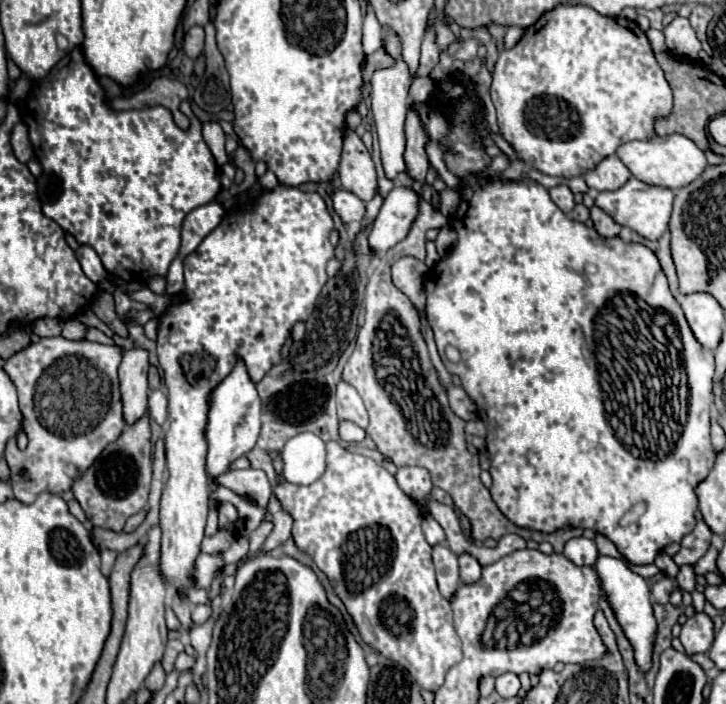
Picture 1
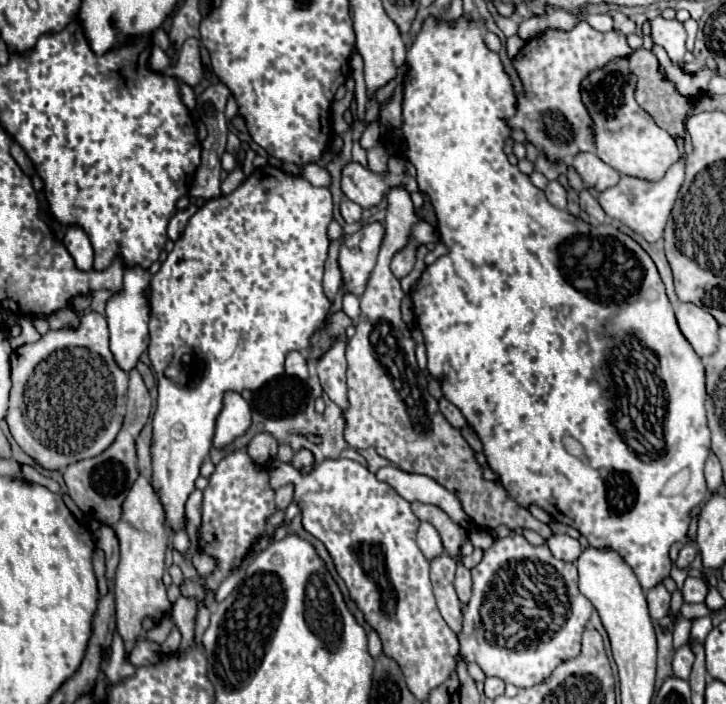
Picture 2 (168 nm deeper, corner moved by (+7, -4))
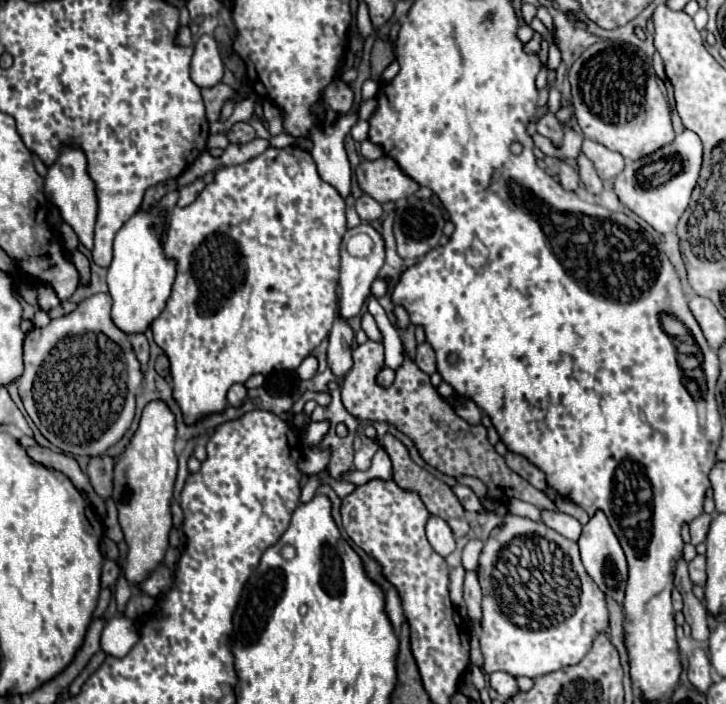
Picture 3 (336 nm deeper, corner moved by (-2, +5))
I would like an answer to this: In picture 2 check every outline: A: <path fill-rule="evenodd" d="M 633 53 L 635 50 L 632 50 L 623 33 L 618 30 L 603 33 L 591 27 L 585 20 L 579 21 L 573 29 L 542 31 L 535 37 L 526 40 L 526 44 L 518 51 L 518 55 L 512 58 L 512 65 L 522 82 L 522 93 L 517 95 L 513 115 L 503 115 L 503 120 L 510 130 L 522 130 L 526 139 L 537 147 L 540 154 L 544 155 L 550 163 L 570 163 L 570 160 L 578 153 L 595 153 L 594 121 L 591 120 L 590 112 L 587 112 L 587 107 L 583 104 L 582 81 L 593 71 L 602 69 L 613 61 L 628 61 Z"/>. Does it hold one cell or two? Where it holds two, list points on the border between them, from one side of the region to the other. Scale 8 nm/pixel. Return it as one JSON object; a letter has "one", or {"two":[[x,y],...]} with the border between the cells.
{"A":"one"}

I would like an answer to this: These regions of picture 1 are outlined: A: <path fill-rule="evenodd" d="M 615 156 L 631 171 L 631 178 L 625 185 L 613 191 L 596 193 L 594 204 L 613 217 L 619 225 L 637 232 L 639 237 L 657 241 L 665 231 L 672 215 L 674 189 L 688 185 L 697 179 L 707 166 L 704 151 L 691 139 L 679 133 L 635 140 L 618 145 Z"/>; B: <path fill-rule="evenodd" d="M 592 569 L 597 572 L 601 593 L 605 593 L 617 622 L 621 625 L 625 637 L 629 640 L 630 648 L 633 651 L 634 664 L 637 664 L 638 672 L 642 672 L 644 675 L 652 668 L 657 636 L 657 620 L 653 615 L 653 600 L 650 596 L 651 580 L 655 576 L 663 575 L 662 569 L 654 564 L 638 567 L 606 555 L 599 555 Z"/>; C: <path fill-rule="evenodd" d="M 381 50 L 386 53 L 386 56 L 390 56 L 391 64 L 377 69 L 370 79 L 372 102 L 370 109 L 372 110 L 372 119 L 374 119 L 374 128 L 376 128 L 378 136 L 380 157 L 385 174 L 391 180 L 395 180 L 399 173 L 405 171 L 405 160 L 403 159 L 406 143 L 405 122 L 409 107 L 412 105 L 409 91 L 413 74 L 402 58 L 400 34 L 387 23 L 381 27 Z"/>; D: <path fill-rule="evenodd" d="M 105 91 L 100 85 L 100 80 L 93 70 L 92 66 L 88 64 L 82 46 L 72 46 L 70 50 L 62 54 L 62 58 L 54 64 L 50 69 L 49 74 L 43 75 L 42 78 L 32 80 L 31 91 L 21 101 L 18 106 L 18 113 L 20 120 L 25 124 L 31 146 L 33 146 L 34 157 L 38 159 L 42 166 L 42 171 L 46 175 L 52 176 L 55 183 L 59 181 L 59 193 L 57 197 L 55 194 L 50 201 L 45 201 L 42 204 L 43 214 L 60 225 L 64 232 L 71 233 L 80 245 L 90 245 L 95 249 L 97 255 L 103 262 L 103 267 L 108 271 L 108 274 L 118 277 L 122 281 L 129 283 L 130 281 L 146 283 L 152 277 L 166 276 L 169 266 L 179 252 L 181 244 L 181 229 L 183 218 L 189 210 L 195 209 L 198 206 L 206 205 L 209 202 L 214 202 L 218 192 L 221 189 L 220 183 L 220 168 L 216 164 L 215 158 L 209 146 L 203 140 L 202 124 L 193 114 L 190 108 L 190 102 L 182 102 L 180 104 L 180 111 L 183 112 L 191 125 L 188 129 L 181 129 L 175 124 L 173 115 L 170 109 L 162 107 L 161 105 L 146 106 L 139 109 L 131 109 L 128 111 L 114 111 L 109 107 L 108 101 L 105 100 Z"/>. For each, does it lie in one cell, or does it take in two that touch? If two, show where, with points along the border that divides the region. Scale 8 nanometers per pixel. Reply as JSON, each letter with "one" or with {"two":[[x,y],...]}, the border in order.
{"A":{"two":[[632,176],[636,176],[648,184],[666,186],[673,190]]},"B":{"two":[[628,564],[635,572],[640,573],[650,581]]},"C":"one","D":"one"}

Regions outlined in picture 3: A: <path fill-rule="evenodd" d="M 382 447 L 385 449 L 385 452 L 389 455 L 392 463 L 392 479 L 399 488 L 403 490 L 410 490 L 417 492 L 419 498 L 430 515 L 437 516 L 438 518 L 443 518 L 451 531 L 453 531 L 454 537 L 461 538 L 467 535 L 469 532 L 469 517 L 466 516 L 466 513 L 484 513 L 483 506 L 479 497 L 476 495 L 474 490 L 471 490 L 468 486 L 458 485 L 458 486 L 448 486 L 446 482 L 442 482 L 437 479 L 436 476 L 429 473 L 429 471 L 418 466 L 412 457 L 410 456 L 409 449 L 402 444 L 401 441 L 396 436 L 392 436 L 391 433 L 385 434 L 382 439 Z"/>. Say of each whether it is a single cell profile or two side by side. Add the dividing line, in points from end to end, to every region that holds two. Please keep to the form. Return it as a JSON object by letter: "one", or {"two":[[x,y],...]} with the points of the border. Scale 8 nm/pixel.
{"A":{"two":[[452,487],[451,489],[460,504],[467,511]]}}

